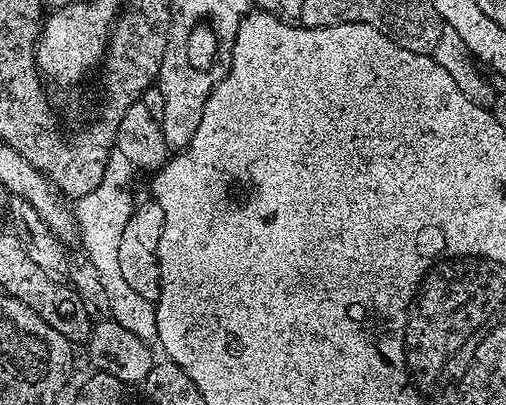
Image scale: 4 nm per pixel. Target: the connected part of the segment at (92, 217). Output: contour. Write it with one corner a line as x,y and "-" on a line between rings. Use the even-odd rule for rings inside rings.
117,148
111,150
108,164
104,168
103,180
98,187
84,197
77,199
73,207
74,216
78,220
78,237
80,246
86,249
94,270
98,273
98,282
102,285
102,294
110,305
109,317
120,328
128,328
132,336
140,336
147,344
158,341
156,332
155,303
149,302
140,292
128,286
128,280
124,280
120,272
120,236
124,236
124,224
134,215
136,199
130,189
134,186
136,171
132,160
124,156

